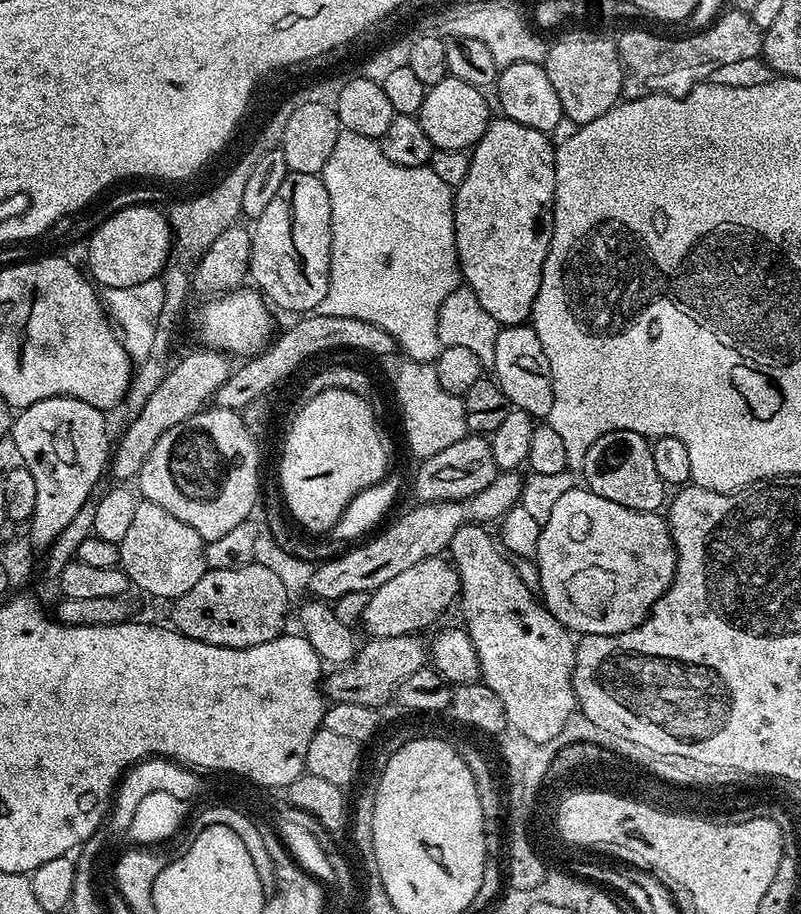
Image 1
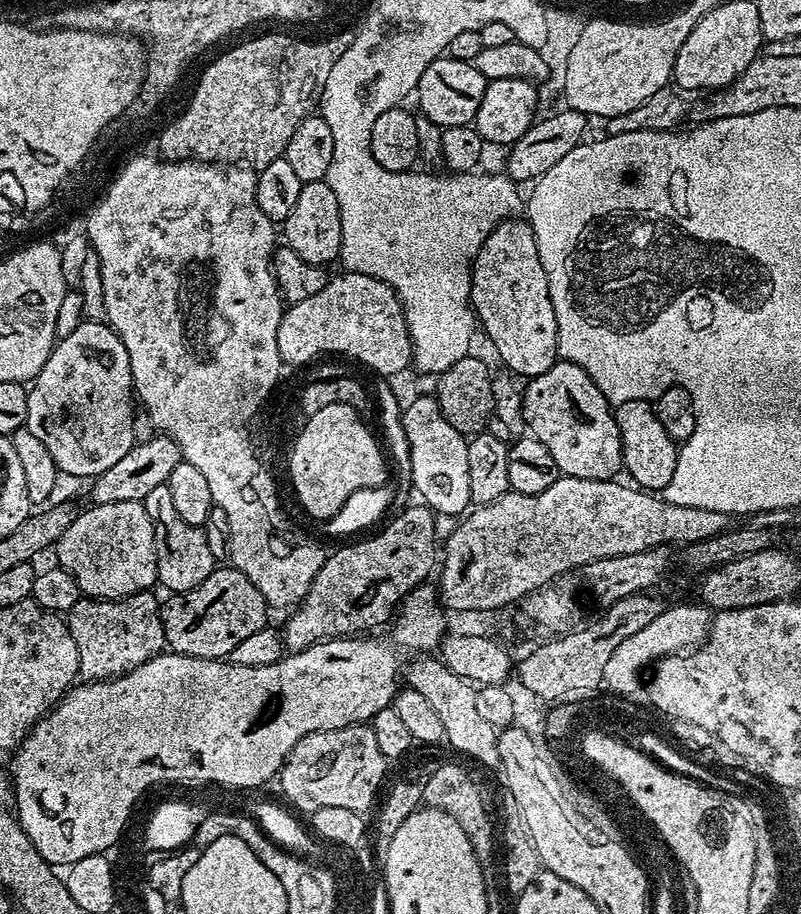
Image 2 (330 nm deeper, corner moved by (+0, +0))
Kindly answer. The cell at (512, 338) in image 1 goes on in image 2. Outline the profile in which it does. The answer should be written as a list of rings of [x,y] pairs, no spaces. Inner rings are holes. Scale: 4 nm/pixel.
[[[557,359],[546,374],[538,374],[527,381],[523,386],[523,413],[527,424],[527,431],[546,450],[550,450],[558,470],[565,476],[574,478],[590,478],[591,480],[610,480],[621,475],[624,466],[624,455],[620,449],[620,431],[616,425],[616,413],[613,405],[608,403],[608,399],[598,390],[594,378],[569,360]]]

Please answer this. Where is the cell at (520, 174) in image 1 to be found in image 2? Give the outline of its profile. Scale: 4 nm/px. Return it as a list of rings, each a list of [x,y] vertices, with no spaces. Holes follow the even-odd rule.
[[[509,218],[502,221],[481,246],[476,261],[472,264],[472,311],[476,313],[479,327],[488,335],[489,342],[496,347],[501,362],[505,364],[503,367],[509,373],[517,377],[531,378],[546,374],[546,370],[556,364],[558,322],[554,318],[554,302],[550,298],[548,275],[540,261],[532,225],[527,219]]]

